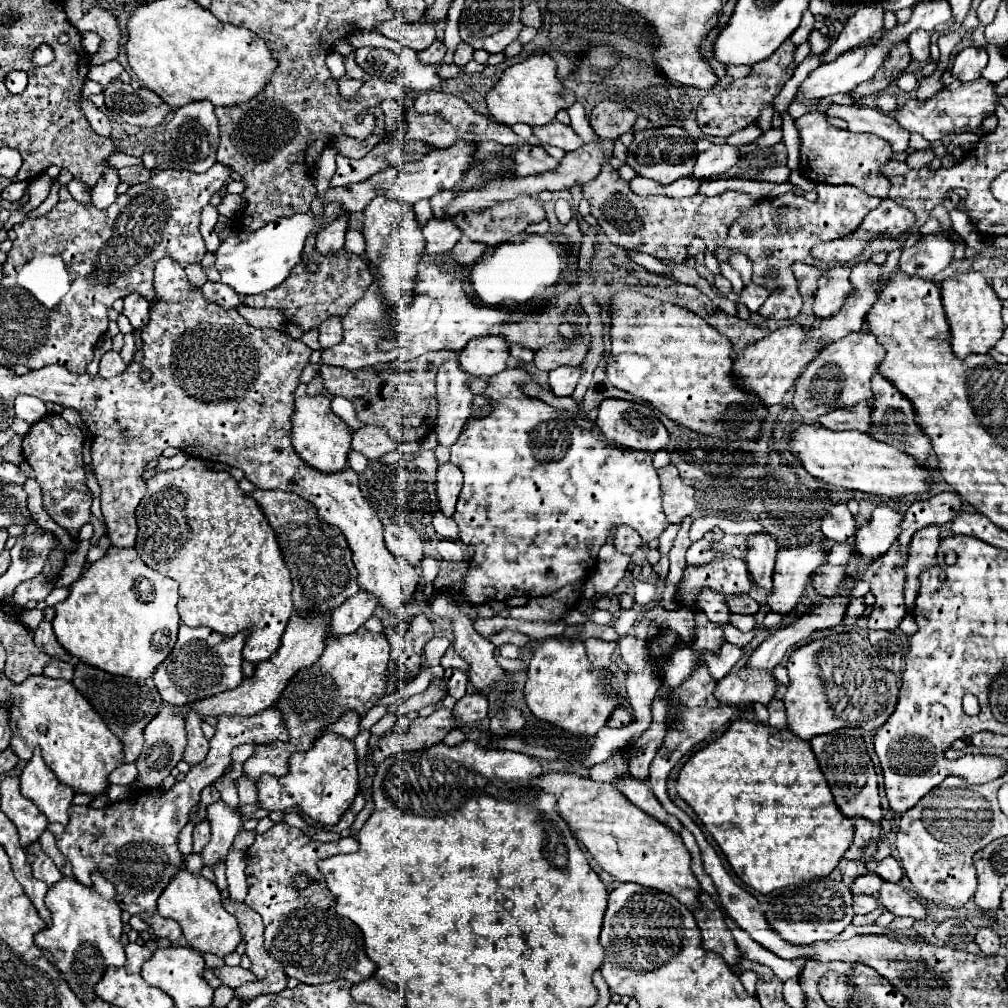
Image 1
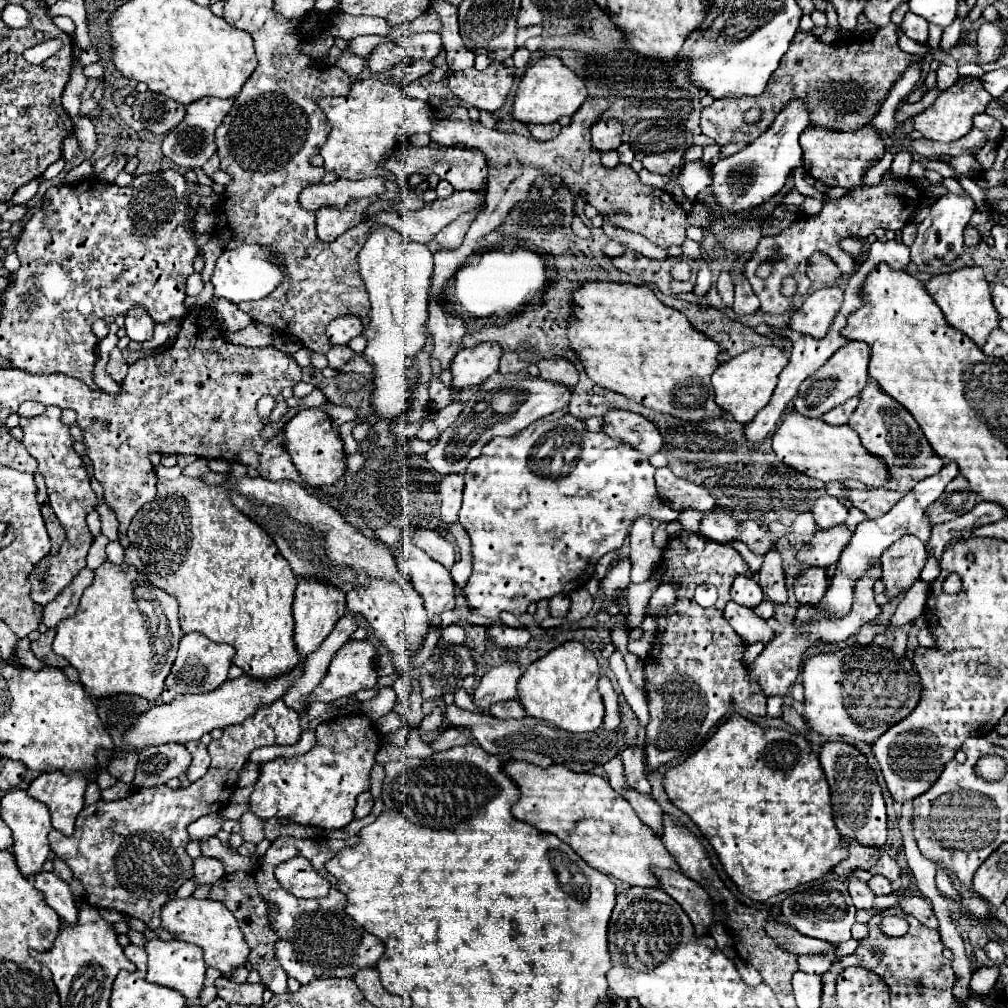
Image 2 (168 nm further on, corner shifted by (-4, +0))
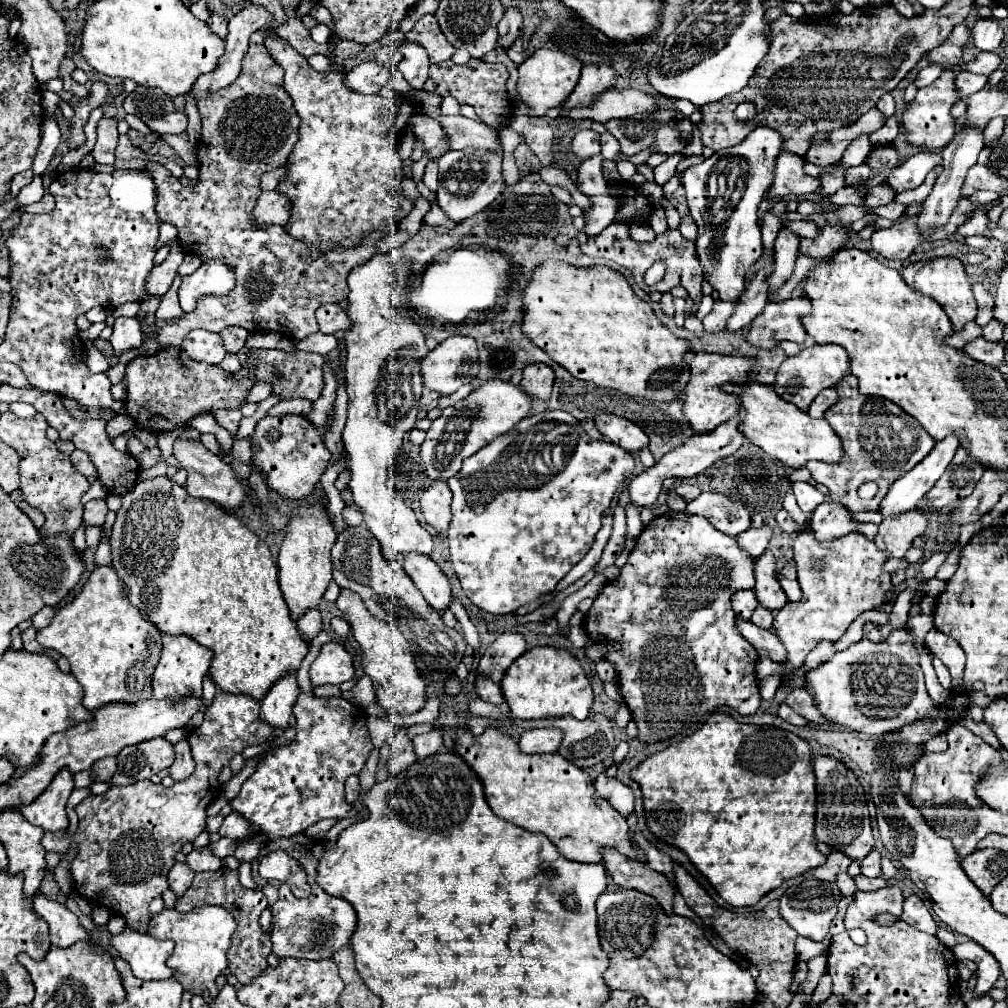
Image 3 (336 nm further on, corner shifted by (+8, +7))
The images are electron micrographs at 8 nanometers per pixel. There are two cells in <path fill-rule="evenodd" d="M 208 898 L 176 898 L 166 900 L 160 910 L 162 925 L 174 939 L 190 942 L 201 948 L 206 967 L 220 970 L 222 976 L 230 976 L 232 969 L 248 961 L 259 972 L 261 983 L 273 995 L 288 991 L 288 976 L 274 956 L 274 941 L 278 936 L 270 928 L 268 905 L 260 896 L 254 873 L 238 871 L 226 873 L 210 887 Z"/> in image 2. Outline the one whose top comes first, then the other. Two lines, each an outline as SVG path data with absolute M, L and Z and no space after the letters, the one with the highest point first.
M244 871L226 873L221 879L213 883L210 888L211 891L208 897L212 900L222 902L237 919L244 940L250 948L248 961L251 962L251 966L254 970L259 972L261 983L265 985L267 990L271 990L273 995L287 993L288 976L285 970L277 963L276 956L274 956L274 941L277 941L278 936L274 933L274 930L270 928L268 905L260 896L254 873Z
M176 898L166 900L160 910L162 925L173 934L174 939L190 942L201 948L206 967L220 970L222 976L230 976L232 969L248 962L250 948L244 940L237 919L219 900L211 898Z

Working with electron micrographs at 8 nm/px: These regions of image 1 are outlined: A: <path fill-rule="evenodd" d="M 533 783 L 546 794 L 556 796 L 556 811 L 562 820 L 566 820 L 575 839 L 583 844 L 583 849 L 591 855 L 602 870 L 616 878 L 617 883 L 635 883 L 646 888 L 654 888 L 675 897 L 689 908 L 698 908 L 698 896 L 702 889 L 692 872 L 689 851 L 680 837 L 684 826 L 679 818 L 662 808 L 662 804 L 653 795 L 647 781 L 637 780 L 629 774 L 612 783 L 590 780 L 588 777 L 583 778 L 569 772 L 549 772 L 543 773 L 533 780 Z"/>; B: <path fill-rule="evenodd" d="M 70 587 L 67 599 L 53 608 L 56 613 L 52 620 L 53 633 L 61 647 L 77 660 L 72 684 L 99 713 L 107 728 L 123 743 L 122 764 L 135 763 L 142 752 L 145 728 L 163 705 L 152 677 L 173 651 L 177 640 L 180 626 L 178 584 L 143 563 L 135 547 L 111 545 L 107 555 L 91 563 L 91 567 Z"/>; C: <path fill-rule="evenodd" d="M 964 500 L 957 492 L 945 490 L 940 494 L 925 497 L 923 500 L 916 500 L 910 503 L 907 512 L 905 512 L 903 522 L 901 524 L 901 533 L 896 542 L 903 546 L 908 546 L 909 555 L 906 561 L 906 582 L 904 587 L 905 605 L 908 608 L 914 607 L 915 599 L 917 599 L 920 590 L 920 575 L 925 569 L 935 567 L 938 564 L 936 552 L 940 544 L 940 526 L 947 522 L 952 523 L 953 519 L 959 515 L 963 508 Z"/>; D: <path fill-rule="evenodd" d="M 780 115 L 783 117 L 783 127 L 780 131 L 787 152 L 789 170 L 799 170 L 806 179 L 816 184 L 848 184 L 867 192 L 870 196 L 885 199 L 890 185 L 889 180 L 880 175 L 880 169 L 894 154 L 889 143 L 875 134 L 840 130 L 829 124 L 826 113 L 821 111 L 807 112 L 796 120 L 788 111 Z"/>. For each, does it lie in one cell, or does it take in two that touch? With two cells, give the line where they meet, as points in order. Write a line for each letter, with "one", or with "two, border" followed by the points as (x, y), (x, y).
A: two, border (614, 783), (613, 785), (639, 808), (679, 835)
B: two, border (77, 661), (82, 660), (114, 675), (133, 678), (136, 681), (151, 678)
C: two, border (939, 526), (932, 524), (921, 527), (912, 536), (908, 545)
D: two, border (795, 120), (794, 127), (798, 132), (799, 138), (799, 169)

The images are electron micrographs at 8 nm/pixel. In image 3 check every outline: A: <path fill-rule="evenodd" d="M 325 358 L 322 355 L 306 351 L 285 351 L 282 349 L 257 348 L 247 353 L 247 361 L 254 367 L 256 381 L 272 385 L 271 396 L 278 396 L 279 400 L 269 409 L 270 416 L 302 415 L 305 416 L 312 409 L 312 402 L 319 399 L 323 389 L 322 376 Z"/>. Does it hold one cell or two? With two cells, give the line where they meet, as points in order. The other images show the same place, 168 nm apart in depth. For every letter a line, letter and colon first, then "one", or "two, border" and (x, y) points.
A: two, border (279, 399), (301, 397), (312, 401)

